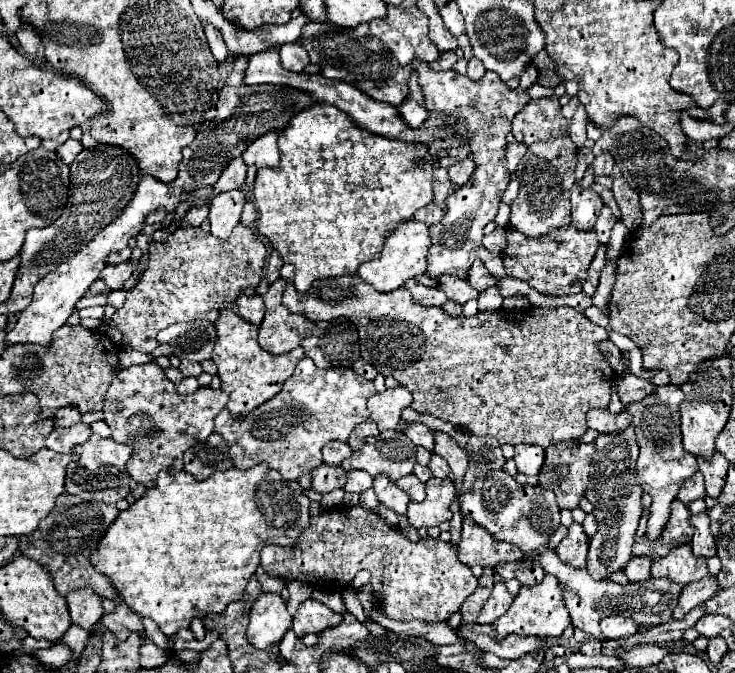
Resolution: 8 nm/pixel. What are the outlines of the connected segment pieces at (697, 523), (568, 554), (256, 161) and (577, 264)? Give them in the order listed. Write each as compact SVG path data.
M706 513L700 515L692 515L692 525L696 527L694 535L692 535L692 551L696 557L714 557L716 555L716 543L714 537L710 533L710 521Z
M574 523L568 529L568 535L560 541L560 545L556 547L558 557L576 567L576 569L584 569L586 567L586 557L588 557L588 535L584 533L582 525Z
M270 131L266 135L262 135L258 141L254 141L244 153L242 153L242 161L246 167L276 167L280 161L278 155L278 147L276 147L276 139L278 133Z
M564 225L536 239L530 239L518 231L508 231L506 239L508 245L506 251L502 253L506 273L524 279L536 291L550 295L580 293L588 265L592 263L596 249L600 247L594 231L576 231L572 225Z

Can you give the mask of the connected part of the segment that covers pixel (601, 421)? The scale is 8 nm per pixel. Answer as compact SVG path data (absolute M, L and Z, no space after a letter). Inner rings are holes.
M592 409L586 415L588 427L596 429L600 435L606 433L620 433L622 429L626 429L630 425L630 415L626 415L624 411L620 415L612 415L610 411L604 409Z

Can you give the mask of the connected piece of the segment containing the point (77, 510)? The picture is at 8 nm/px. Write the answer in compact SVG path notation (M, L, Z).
M62 493L56 497L54 509L48 513L46 519L40 521L38 529L30 537L20 537L18 551L24 557L34 559L42 565L44 571L50 573L56 591L66 597L74 589L90 587L94 593L118 601L118 595L112 589L112 583L106 575L98 575L98 571L90 563L90 549L98 543L102 533L110 527L110 523L118 517L118 507L108 503L96 501L82 501L70 493Z

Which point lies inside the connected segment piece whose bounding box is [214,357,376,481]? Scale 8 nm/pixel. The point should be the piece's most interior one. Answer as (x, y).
(315, 406)

